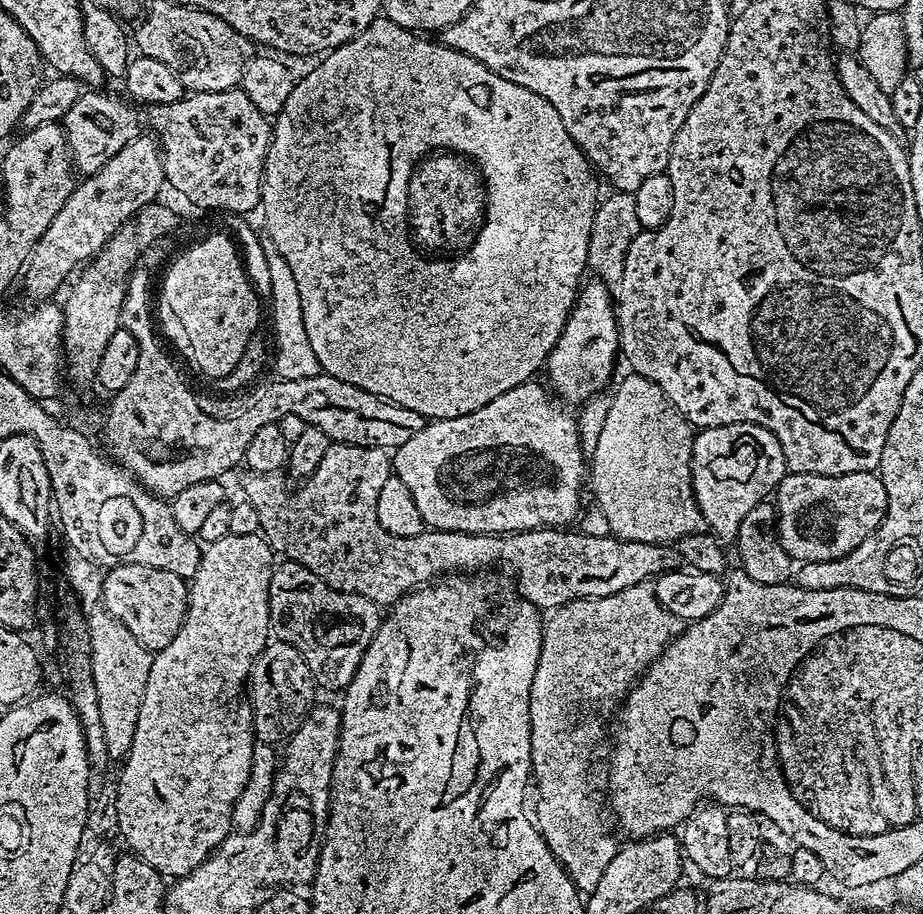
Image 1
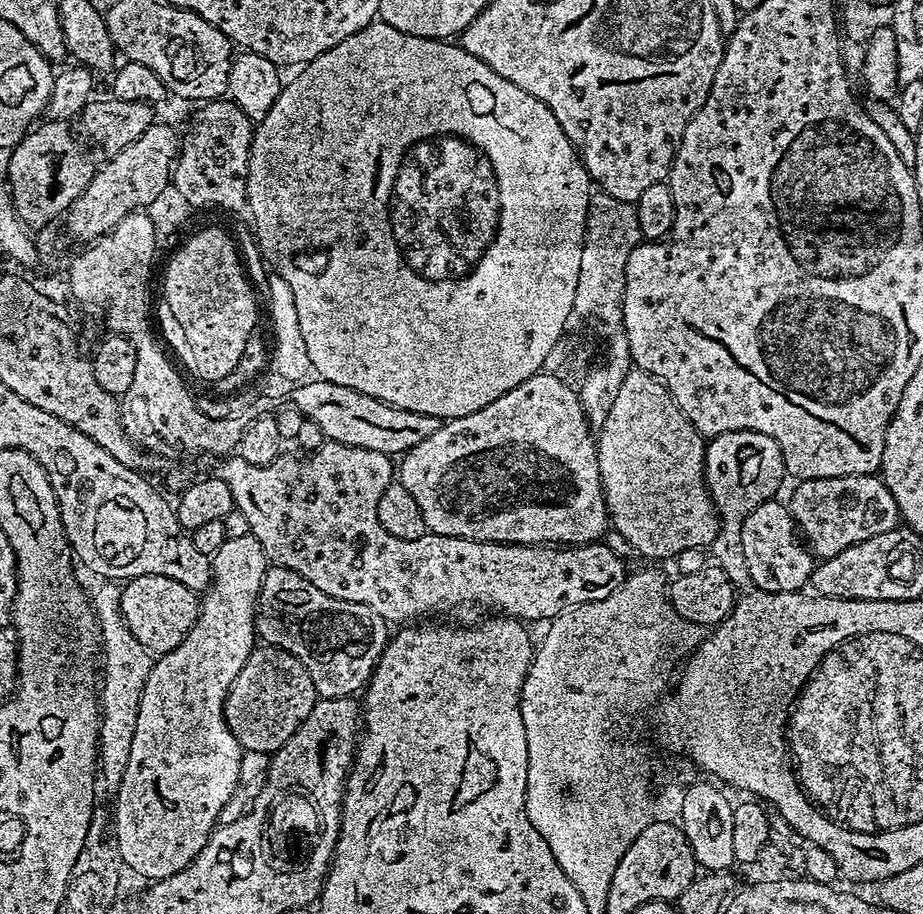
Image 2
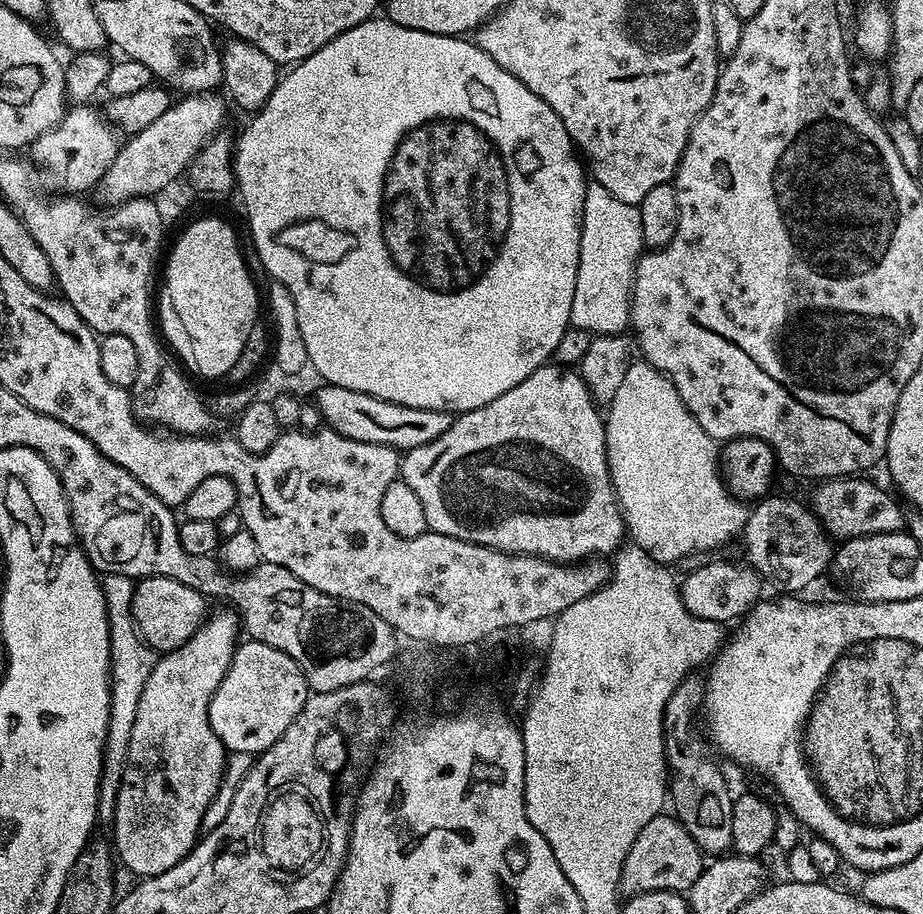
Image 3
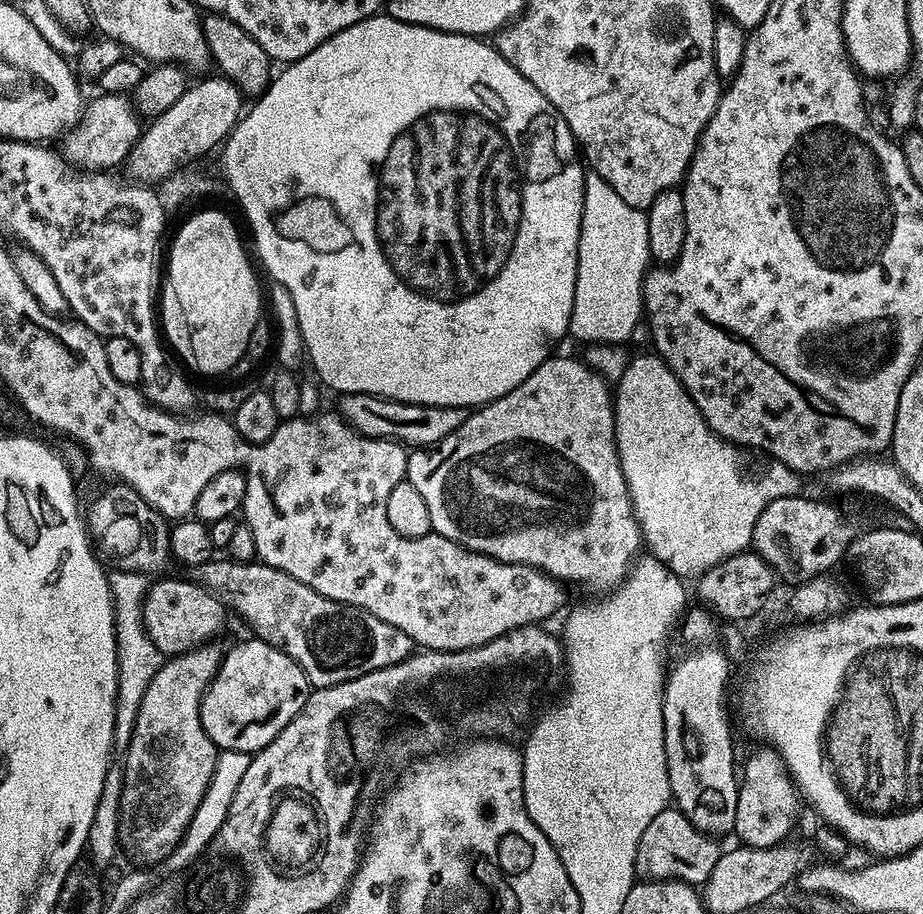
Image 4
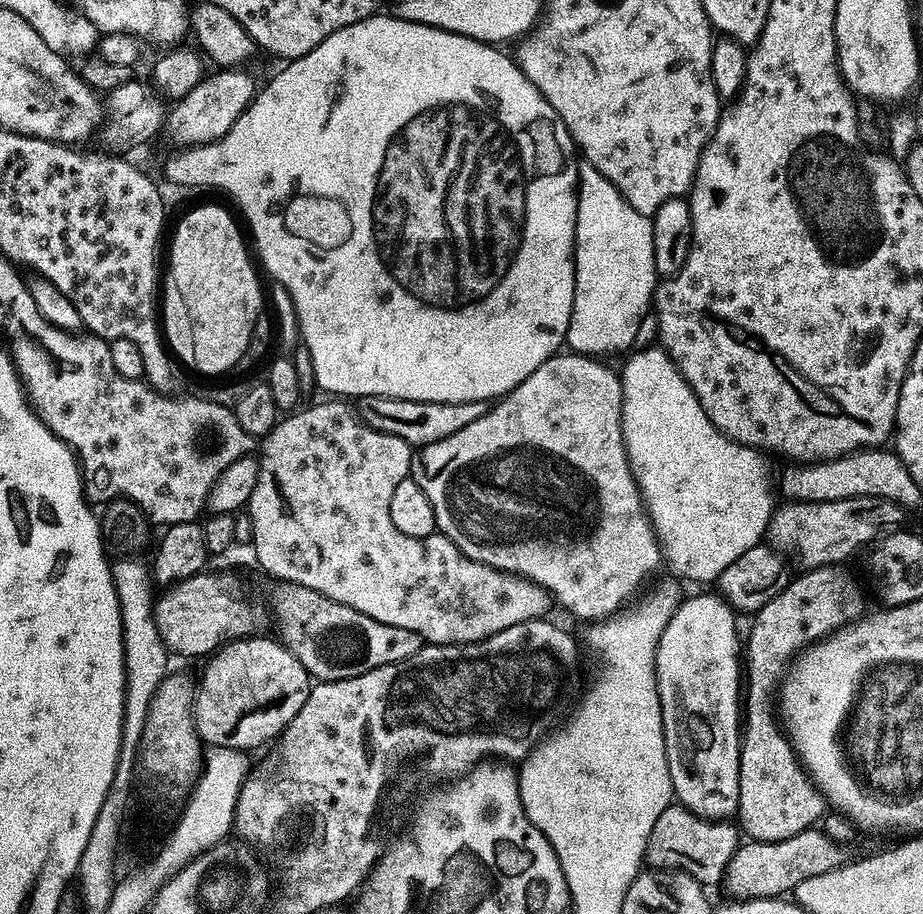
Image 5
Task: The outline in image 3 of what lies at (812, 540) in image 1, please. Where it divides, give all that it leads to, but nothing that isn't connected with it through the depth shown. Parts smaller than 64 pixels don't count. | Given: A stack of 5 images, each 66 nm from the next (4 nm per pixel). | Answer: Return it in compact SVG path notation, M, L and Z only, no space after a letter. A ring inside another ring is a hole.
M833 478L817 487L820 489L816 492L814 511L825 529L836 538L877 536L883 532L901 531L905 527L905 509L899 508L888 493L882 492L870 481L856 479L860 478Z

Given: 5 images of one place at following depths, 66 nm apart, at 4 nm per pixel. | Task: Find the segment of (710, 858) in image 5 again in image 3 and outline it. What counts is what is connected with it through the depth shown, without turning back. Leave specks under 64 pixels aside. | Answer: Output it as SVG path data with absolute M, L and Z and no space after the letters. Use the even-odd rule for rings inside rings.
M672 814L654 817L634 838L630 854L626 856L620 879L623 891L628 894L637 892L678 892L687 893L694 886L706 867L706 856L694 838Z

